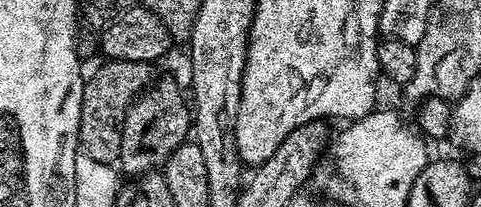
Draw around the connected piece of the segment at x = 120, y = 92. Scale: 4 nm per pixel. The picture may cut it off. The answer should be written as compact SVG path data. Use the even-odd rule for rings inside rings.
M110 59L102 64L93 76L85 79L77 142L80 150L87 157L113 165L121 157L121 134L127 109L133 104L134 99L149 86L155 72L150 64L139 61Z

